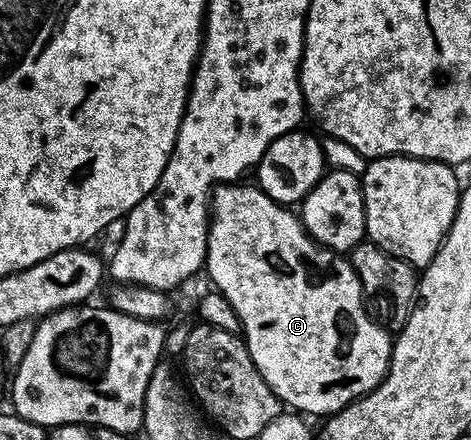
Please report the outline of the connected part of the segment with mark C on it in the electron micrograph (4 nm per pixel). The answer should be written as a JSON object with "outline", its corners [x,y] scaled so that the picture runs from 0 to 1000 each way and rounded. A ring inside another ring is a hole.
{"outline":[[[497,414],[490,418],[454,420],[444,443],[444,473],[448,498],[439,509],[444,548],[439,550],[439,577],[435,580],[433,616],[444,618],[452,634],[450,652],[467,664],[473,677],[497,700],[499,714],[512,734],[512,755],[520,775],[520,793],[533,805],[550,850],[567,868],[571,884],[590,900],[599,920],[618,925],[639,941],[658,948],[696,948],[720,930],[732,927],[749,909],[777,900],[781,891],[805,880],[809,864],[826,839],[826,816],[834,802],[834,773],[828,757],[811,745],[790,716],[779,707],[766,668],[766,636],[754,623],[747,600],[730,580],[711,577],[703,566],[688,564],[673,545],[656,539],[656,527],[639,509],[639,493],[628,480],[616,477],[607,466],[586,464],[584,457],[558,432],[535,416]]]}

